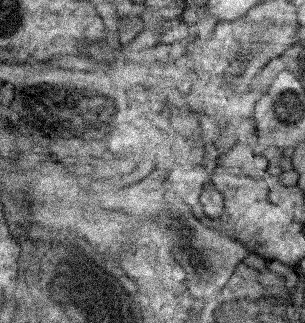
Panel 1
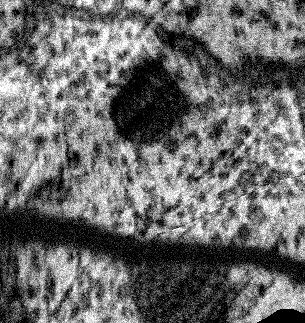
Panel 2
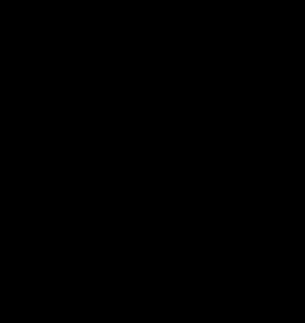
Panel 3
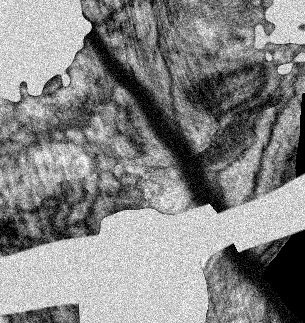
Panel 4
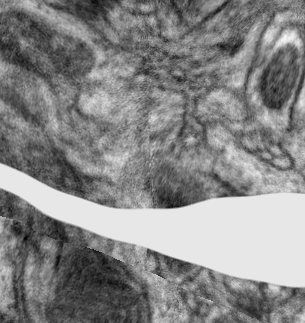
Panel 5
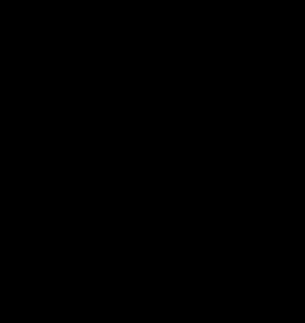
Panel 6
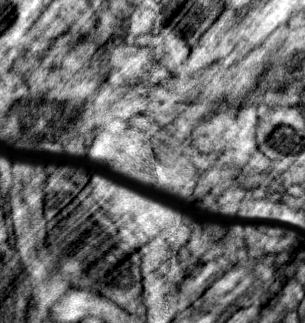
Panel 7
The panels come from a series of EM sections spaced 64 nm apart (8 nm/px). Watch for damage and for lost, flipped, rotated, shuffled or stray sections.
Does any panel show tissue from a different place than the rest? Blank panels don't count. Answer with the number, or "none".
2

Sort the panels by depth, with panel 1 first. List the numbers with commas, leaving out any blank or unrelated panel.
1, 5, 7, 4

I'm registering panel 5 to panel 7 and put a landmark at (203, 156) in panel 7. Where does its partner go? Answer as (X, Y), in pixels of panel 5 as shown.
(194, 90)

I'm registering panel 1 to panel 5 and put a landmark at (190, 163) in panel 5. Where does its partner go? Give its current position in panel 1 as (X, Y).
(210, 228)

